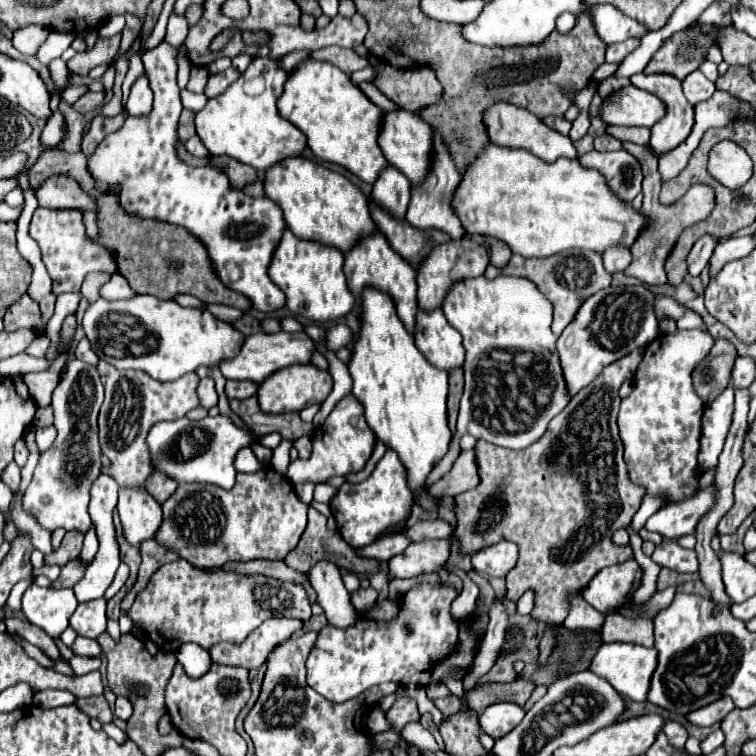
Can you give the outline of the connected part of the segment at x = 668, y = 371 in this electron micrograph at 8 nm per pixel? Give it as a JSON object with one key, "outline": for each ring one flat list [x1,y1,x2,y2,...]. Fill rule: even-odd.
{"outline":[[700,329,676,331,672,335,656,337,646,347,642,363,636,369,632,393,626,399,622,399,622,405,620,405,618,427,624,443,624,461,628,465,630,481,634,485,644,487,646,495,660,497,662,501,666,501,666,505,690,499,700,489,698,453,700,453,700,435,702,435,700,421,704,413,704,401,694,391,692,373,696,371,700,361,704,361,704,357,710,353,712,345,714,345,714,339]]}

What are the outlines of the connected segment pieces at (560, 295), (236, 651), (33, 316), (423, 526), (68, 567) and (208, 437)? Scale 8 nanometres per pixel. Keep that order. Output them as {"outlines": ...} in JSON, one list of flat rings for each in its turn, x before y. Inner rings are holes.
{"outlines":[[[570,249,564,253,556,253,552,257,544,257,544,259,526,259,520,255,512,255,508,265,504,267,496,267,496,265,488,265,484,277,486,279,494,279,498,275,516,275,516,277,528,277,530,281,534,281,538,285,538,289,552,301,554,305,554,321,552,321,552,331,554,335,560,335,562,329,572,321,572,317,576,315,576,309,582,305,584,297,608,287,612,283,612,275,604,269,602,265,602,255,600,253,592,253,592,251,582,251,582,249]],[[272,617,264,621,254,633,250,633,244,643,240,645,216,643,208,653,214,663,258,669,262,663,266,663,270,651,274,651,282,641,286,641,300,629,302,629,300,619]],[[26,293,18,303,10,305,4,315,4,329,16,331,20,327,36,329,40,325,40,309,38,303]],[[426,519,404,529,406,537,412,539,414,543,424,541,424,539,446,539,452,535,452,531,454,527,444,519]],[[76,557,76,559,72,559,72,561,68,561,64,567,62,567,62,573,60,573,60,577,52,583,52,587,54,589,62,589,62,587,74,587,82,577,84,577,84,573,86,573,86,569,88,569,88,565,80,559,80,557]],[[216,415,216,417,204,417,202,421,188,421,186,417,182,417,176,421,170,421,170,423,156,423,148,431,146,445,150,451,152,467,156,471,164,473,166,477,174,479,176,483,214,483,224,489,230,489,234,485,234,475,236,475,236,469,232,465,234,455,238,453,238,449,250,447,252,439,254,439,254,435,238,429,226,415]]]}

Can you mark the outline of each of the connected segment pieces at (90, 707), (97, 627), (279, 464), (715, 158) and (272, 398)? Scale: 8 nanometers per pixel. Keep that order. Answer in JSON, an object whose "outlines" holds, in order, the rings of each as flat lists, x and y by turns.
{"outlines":[[[88,697,88,699,78,699,76,705,80,705,80,709,84,713,88,713,88,717,98,719,100,723,110,723,112,721,112,711,106,703,104,697]],[[94,599,80,603,70,617,70,627,76,633,92,633,92,637,96,639,107,628,106,601]],[[282,439,282,443,274,449,274,455,272,455,272,461,270,461,270,467,276,469,278,473,286,473,288,469,288,463,290,463,290,447,292,447,292,441,290,439]],[[722,141,710,151,708,171,728,189,738,189,753,174,753,162,746,151,732,141]],[[292,365,288,369,280,369,276,371,276,375,268,377,268,381,264,381,258,389,258,399,260,399,260,407,266,413,292,413,292,411,300,411,308,405,314,403,322,403,330,391,332,391,332,375,328,371,322,371,314,365]]]}

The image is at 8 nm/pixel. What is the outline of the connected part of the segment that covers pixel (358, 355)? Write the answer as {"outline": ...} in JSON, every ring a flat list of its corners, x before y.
{"outline":[[368,289,364,293,364,313,360,339,354,345,348,371,354,381,352,395,362,403,368,427,388,449,396,451,408,471,408,489,424,511,436,511,440,497,430,495,426,479,432,463,440,461,450,447,448,429,448,373,428,365,426,357,414,345,414,337,396,317,396,309,384,293]]}

